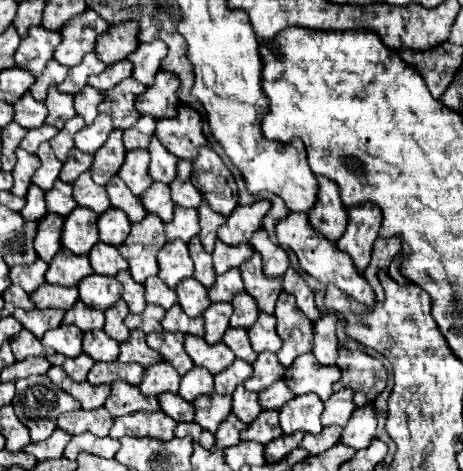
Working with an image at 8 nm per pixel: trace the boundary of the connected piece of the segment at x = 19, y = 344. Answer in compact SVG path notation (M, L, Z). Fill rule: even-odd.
M20 330L12 340L12 352L16 360L24 360L28 356L48 356L48 348L42 346L42 342L32 336L32 332L28 330Z

